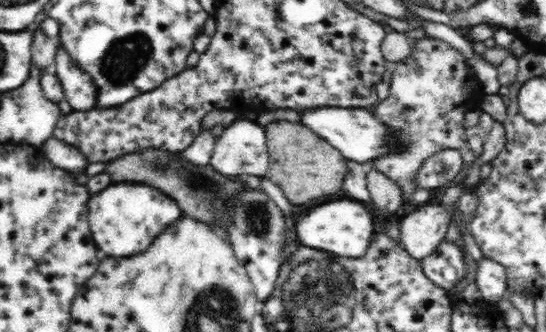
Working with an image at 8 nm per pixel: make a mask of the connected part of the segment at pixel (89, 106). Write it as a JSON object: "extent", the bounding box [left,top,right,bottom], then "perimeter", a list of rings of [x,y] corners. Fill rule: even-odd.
{"extent":[53,48,98,112],"perimeter":[[[57,48],[53,71],[62,83],[64,100],[74,112],[98,109],[97,88],[92,77],[76,67],[66,49]]]}

